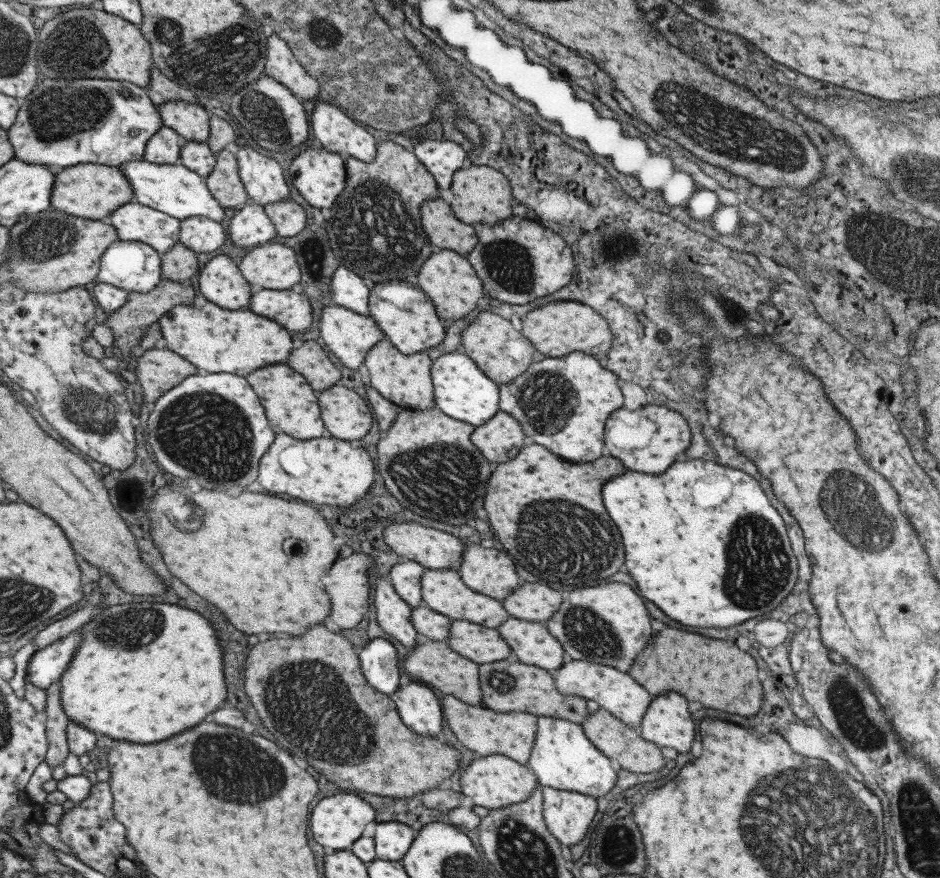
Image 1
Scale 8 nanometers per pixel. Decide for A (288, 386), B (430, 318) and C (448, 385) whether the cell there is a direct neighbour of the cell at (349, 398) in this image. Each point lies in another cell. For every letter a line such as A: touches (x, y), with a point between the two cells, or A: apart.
A: touches (320, 416)
B: apart
C: apart

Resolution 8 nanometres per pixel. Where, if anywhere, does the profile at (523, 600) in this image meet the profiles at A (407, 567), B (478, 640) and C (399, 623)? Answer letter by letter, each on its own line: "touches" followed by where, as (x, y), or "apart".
A: apart
B: apart
C: apart

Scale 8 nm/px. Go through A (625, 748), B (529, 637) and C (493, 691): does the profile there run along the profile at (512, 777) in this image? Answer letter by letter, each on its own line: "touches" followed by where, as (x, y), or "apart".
A: apart
B: apart
C: apart

